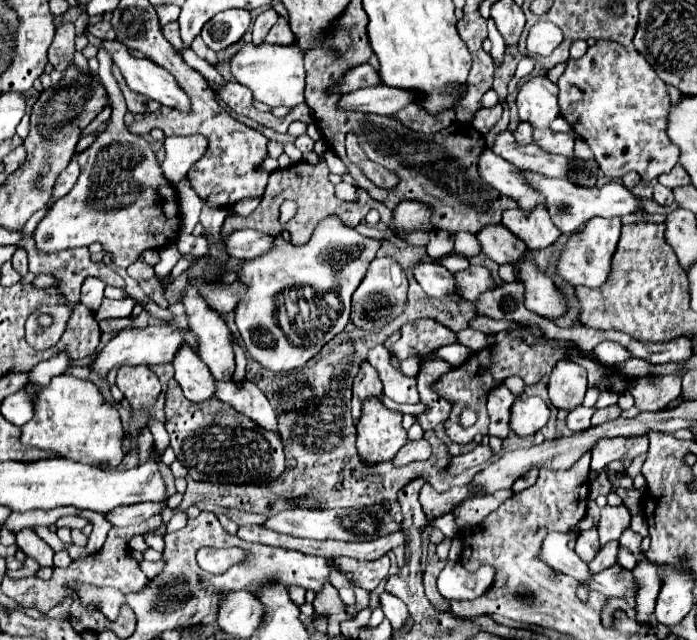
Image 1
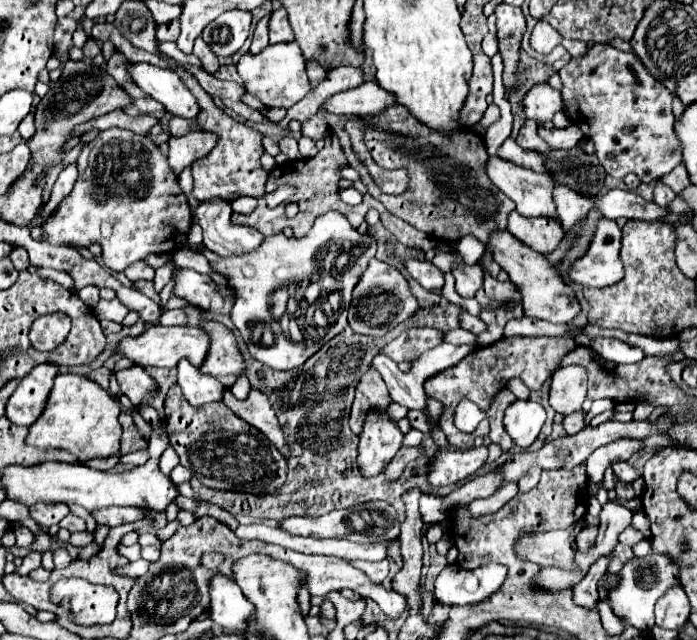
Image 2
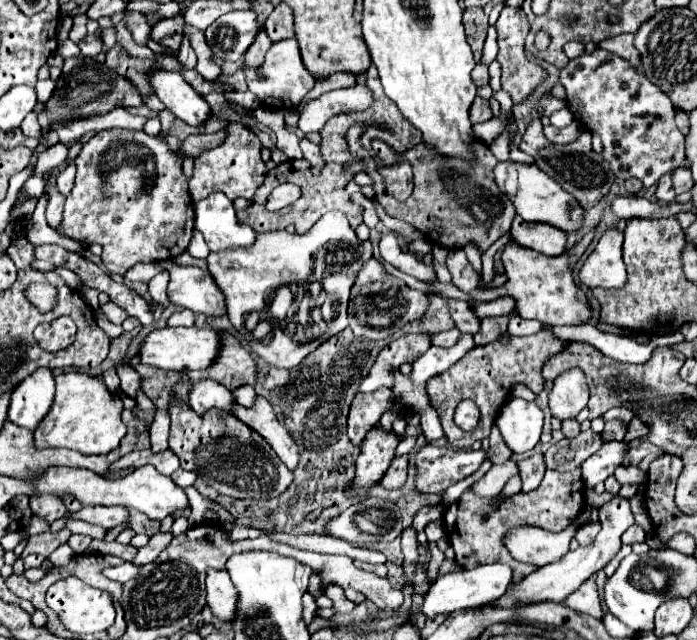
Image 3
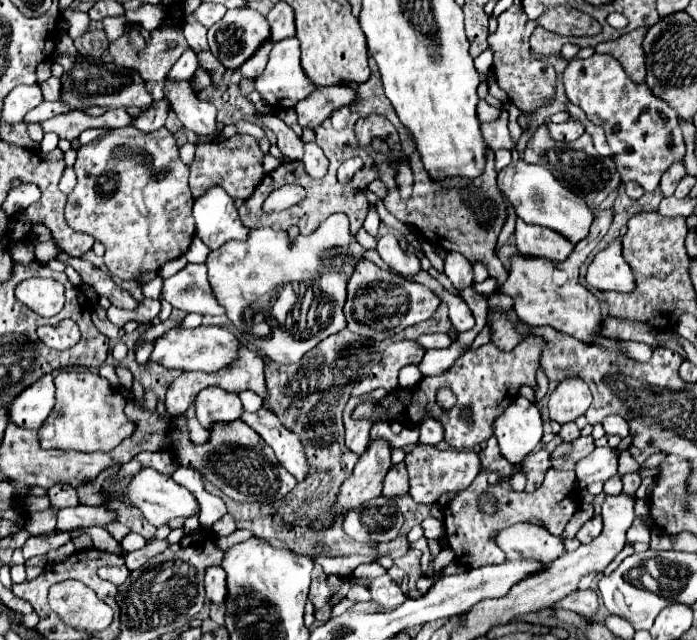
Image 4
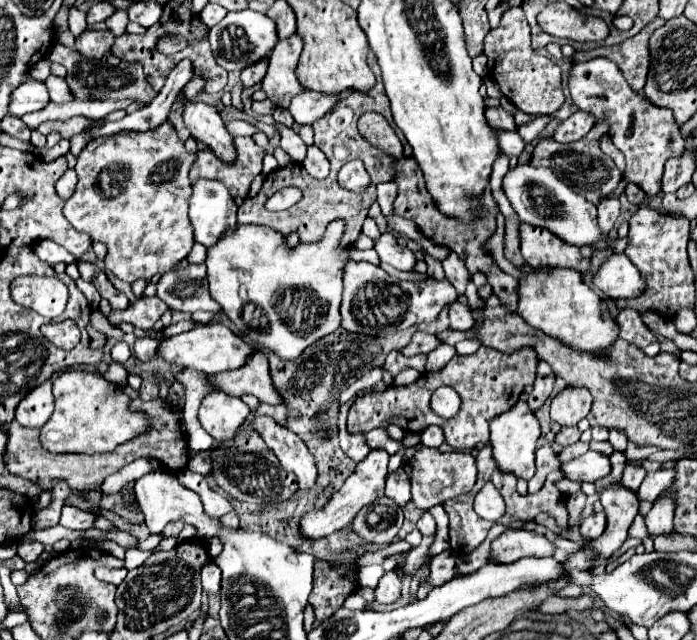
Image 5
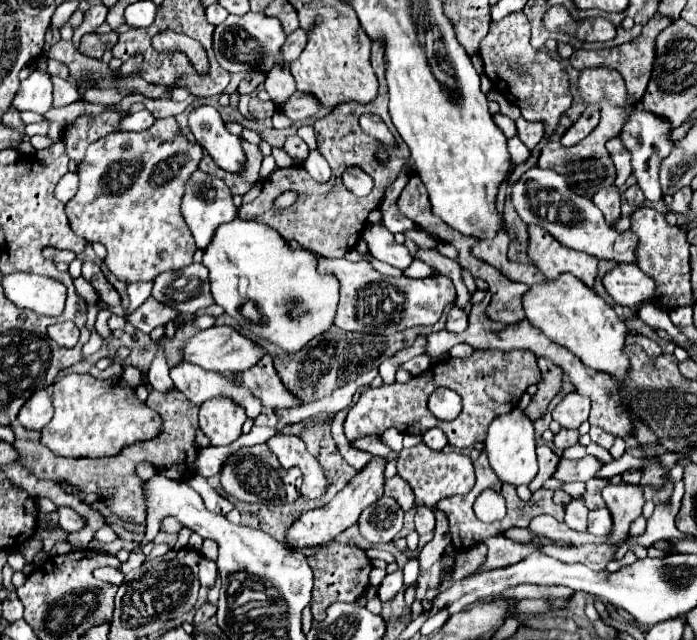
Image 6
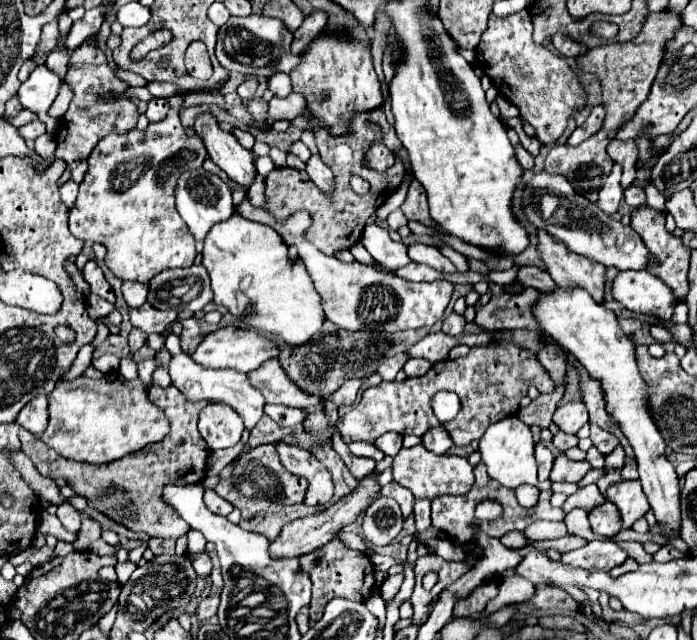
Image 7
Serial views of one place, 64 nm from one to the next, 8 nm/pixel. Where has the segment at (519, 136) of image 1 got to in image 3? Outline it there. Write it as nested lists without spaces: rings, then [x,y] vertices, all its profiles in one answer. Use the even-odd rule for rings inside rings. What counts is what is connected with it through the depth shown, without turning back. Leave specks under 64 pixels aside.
[[[532,120],[522,136],[520,150],[530,154],[536,160],[536,164],[544,168],[544,172],[548,172],[562,188],[566,188],[566,192],[570,192],[576,200],[580,200],[582,208],[592,208],[596,202],[600,202],[602,196],[610,190],[610,186],[614,182],[614,174],[610,172],[606,162],[584,162],[584,154],[592,152],[590,150],[590,134],[582,134],[574,144],[558,148],[544,138],[540,120]]]

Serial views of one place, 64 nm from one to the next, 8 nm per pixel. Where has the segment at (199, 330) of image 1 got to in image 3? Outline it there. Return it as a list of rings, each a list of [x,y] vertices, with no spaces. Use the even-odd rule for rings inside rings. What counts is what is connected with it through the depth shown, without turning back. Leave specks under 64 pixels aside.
[[[222,330],[222,352],[218,352],[218,360],[214,360],[214,364],[206,370],[190,372],[190,378],[212,378],[234,390],[242,384],[256,382],[256,362],[230,332]]]

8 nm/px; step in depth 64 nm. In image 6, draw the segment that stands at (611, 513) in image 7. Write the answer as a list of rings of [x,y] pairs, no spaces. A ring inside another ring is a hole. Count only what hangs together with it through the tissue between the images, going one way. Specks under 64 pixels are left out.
[[[606,508],[590,512],[590,516],[588,516],[588,534],[602,540],[610,534],[610,528],[612,528],[612,518],[610,518],[610,512]]]

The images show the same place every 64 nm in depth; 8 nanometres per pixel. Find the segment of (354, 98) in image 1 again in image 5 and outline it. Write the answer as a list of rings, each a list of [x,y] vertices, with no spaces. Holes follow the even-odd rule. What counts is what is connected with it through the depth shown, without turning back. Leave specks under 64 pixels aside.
[[[306,90],[302,94],[298,94],[292,104],[290,104],[290,112],[294,116],[294,120],[304,126],[304,124],[314,124],[314,120],[320,120],[326,112],[330,112],[330,108],[334,108],[334,104],[338,104],[340,94],[324,94],[324,92],[312,92]]]

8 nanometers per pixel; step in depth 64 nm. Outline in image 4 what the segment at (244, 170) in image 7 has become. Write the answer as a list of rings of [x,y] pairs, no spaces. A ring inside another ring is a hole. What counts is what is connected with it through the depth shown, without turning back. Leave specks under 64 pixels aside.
[[[170,78],[164,80],[164,96],[170,100],[170,108],[176,112],[178,120],[194,130],[198,136],[214,136],[216,128],[216,108],[210,102],[198,98],[192,86],[186,80],[170,84]]]

